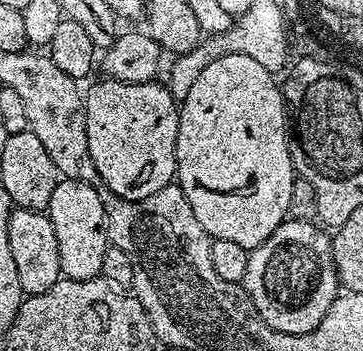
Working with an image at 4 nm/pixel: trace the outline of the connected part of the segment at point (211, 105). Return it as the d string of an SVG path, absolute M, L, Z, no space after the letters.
M227 55L211 62L207 69L203 69L203 73L199 73L195 85L191 85L187 97L179 104L175 183L176 186L183 189L191 209L195 211L199 225L203 225L205 232L213 239L235 241L235 245L243 245L252 249L259 246L263 241L267 241L267 237L271 237L271 233L279 224L286 222L291 205L291 185L295 178L295 158L293 159L292 153L289 152L289 139L285 136L285 109L287 110L287 102L274 74L268 72L263 65L259 65L258 61L243 55Z

